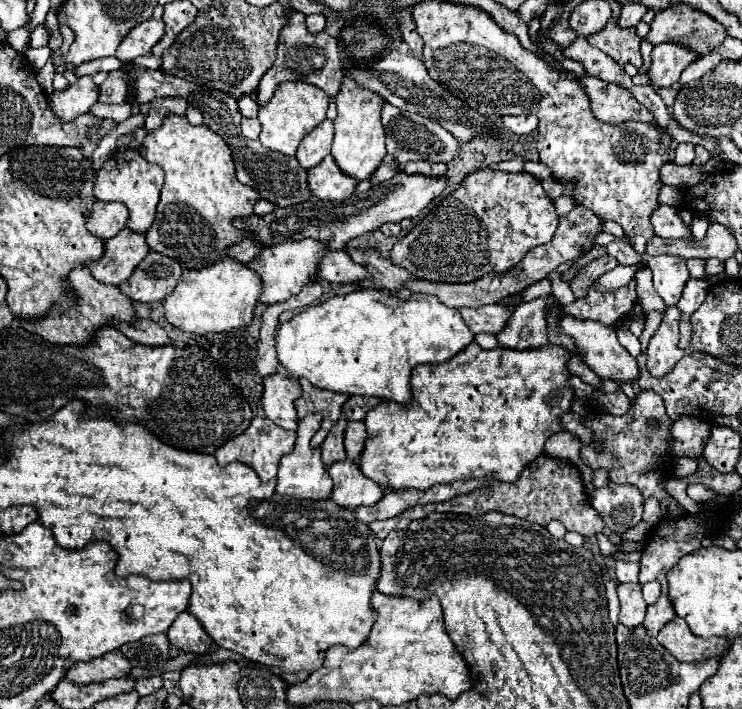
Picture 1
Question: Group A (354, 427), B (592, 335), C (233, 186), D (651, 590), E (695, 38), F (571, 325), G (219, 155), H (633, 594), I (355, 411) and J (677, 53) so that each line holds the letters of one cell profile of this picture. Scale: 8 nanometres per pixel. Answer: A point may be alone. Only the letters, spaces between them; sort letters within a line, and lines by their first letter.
A
B F
C G
D
E
H
I
J

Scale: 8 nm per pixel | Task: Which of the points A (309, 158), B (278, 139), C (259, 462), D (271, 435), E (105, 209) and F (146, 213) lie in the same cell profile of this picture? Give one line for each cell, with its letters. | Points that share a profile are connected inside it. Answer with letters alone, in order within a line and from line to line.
A
B
C D
E
F

